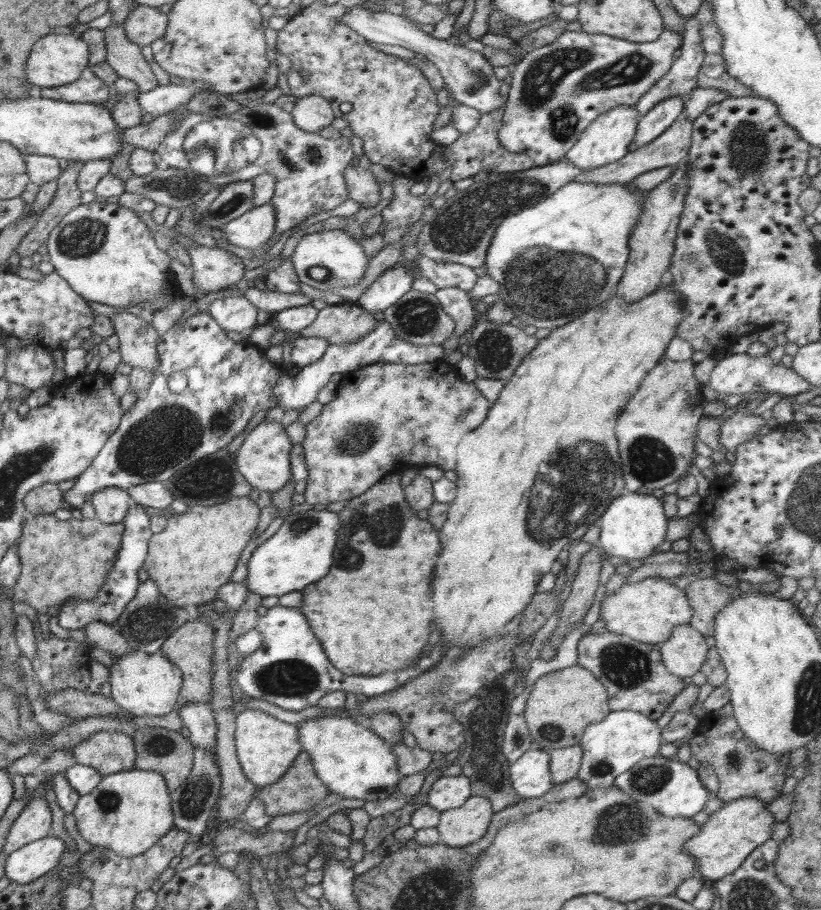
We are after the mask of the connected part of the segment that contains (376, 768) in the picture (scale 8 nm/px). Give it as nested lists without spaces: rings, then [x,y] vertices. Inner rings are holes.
[[[322,717],[303,721],[297,727],[301,751],[310,755],[315,773],[330,791],[341,798],[376,803],[394,796],[397,782],[402,778],[398,772],[397,756],[365,722],[348,717]]]

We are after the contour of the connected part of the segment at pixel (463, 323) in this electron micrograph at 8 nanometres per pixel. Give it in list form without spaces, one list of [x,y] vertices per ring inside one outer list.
[[[456,287],[439,288],[435,292],[438,306],[447,312],[456,324],[456,334],[442,346],[446,350],[455,350],[458,338],[473,327],[479,317],[474,307],[474,300],[465,290]]]

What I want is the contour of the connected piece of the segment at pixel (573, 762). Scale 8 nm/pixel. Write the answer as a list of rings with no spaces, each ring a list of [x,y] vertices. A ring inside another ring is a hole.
[[[575,745],[560,750],[548,749],[552,782],[560,784],[576,778],[582,760],[582,747]]]

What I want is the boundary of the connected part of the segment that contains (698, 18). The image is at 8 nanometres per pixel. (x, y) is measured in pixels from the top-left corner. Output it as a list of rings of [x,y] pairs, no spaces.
[[[706,1],[700,5],[698,12],[692,18],[686,19],[683,26],[682,44],[679,48],[681,50],[680,57],[673,60],[669,71],[656,84],[653,84],[652,88],[645,92],[633,106],[640,117],[644,116],[655,104],[668,97],[680,97],[684,103],[689,100],[689,95],[697,87],[697,74],[706,53],[702,46],[701,24],[707,24],[713,20],[711,4]]]

